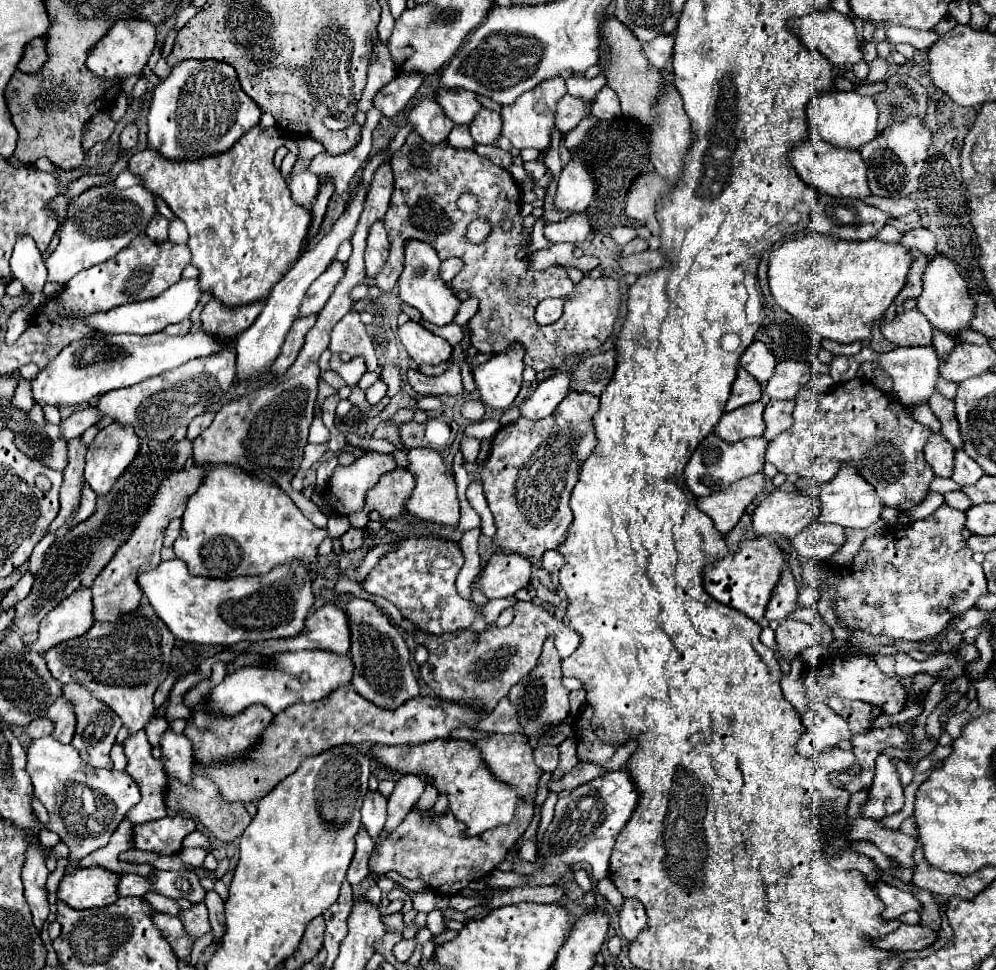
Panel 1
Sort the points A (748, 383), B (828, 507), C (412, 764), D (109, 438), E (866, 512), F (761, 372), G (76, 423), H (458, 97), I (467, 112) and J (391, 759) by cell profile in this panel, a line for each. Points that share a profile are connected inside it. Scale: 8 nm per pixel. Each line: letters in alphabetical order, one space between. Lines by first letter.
A
B E
C J
D
F
G
H I

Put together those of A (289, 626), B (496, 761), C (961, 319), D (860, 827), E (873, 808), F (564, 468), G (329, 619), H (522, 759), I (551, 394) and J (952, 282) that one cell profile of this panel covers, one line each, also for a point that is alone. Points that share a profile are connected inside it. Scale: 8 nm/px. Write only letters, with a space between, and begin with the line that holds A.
A
B H
C J
D
E
F
G
I

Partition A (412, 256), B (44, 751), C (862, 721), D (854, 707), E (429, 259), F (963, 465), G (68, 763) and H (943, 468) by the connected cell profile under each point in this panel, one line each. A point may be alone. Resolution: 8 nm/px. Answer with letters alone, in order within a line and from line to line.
A E
B G
C D
F
H

